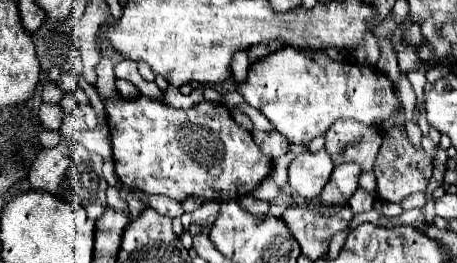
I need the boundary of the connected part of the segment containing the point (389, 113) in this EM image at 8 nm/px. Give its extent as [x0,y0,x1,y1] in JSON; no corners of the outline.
[239,47,405,145]

